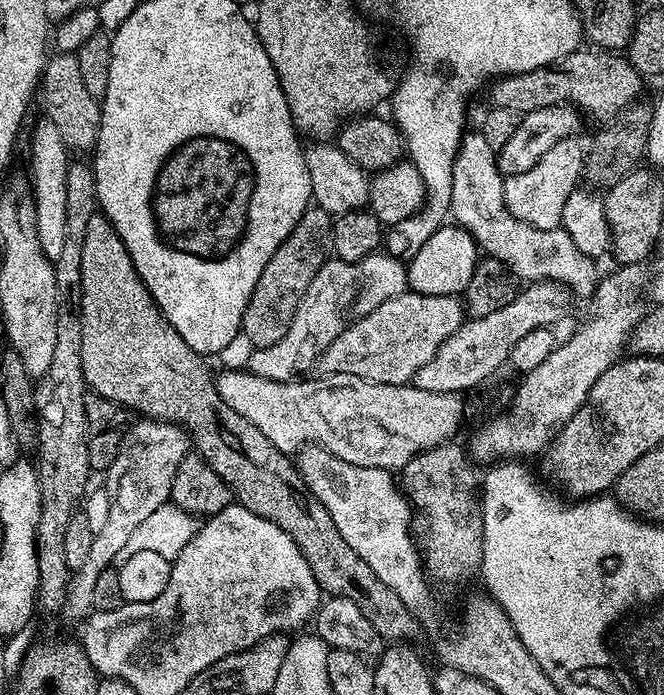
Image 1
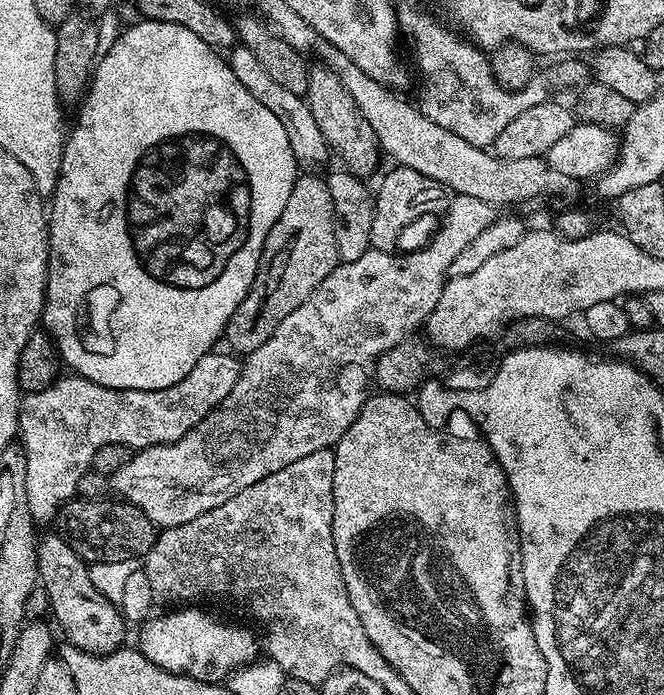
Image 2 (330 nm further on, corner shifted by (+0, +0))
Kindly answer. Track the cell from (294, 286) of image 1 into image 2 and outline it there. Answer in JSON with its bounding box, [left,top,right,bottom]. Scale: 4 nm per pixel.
[226,175,341,354]

